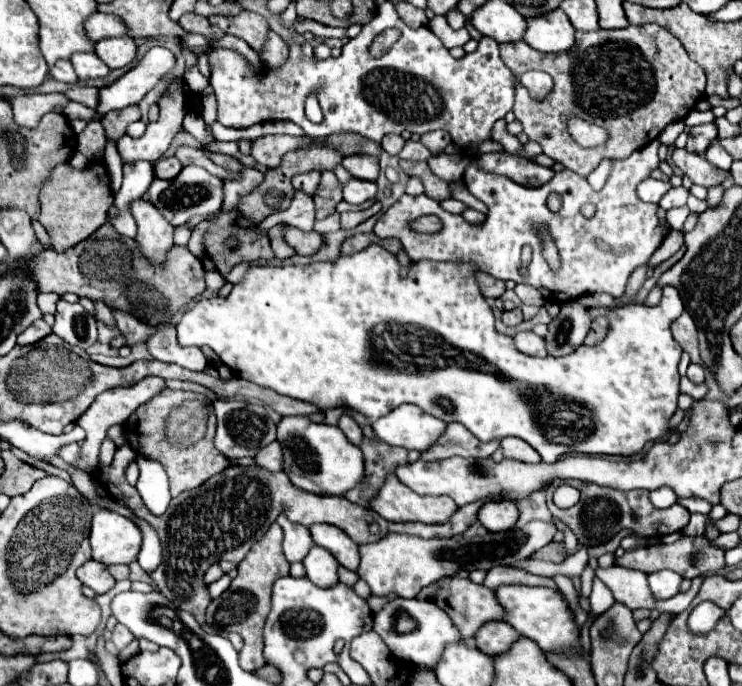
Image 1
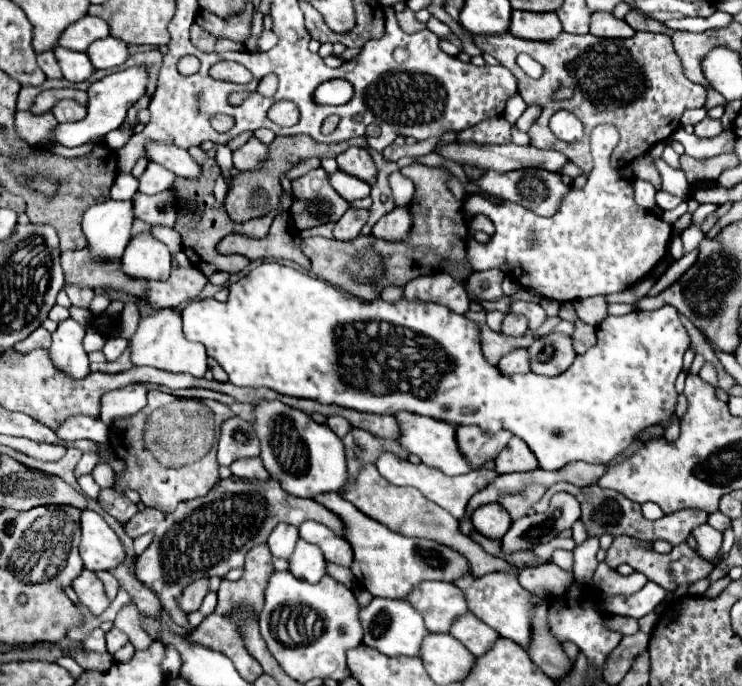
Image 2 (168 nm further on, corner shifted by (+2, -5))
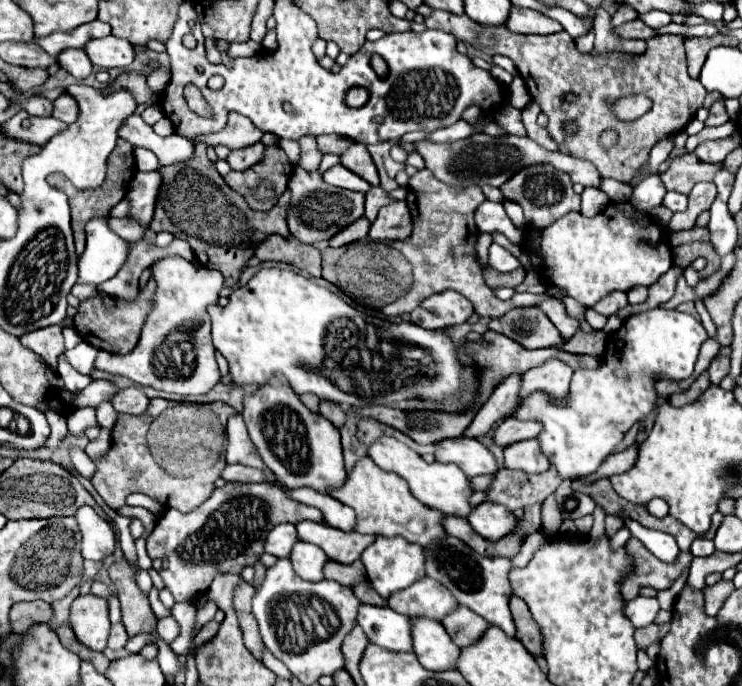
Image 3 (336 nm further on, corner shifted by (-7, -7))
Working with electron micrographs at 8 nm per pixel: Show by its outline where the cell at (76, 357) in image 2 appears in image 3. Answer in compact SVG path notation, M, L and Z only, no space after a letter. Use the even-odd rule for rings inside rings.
M61 356L59 358L59 376L61 376L61 382L63 382L63 388L71 394L79 394L85 386L91 384L91 378L85 376L85 374L79 374L75 368L71 368L67 364L67 360Z

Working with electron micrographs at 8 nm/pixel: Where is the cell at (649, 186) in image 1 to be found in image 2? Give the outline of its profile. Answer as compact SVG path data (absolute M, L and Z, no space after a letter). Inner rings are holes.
M634 180L634 198L636 198L636 204L642 206L644 210L652 210L656 206L656 188L646 182L646 180Z

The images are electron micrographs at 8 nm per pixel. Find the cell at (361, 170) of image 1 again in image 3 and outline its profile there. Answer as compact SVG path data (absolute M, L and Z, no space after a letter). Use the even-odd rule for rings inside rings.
M353 142L343 154L341 154L341 164L345 168L349 168L351 172L355 172L357 176L361 176L363 180L367 180L371 186L379 186L379 176L377 176L377 168L371 160L371 154L367 152L365 144Z

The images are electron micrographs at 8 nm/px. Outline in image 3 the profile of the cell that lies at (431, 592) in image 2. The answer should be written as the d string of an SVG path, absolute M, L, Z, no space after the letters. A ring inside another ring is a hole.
M425 576L423 580L413 582L409 588L403 588L403 590L395 592L393 596L389 596L389 608L399 614L405 614L405 616L425 616L431 620L441 620L443 616L447 616L449 612L453 612L457 608L457 600L443 584Z

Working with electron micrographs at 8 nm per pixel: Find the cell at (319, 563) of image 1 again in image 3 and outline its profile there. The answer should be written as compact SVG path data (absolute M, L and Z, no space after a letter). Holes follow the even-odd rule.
M297 540L297 544L293 544L289 560L293 562L295 572L303 580L317 582L323 578L323 566L327 562L327 554L319 546Z

